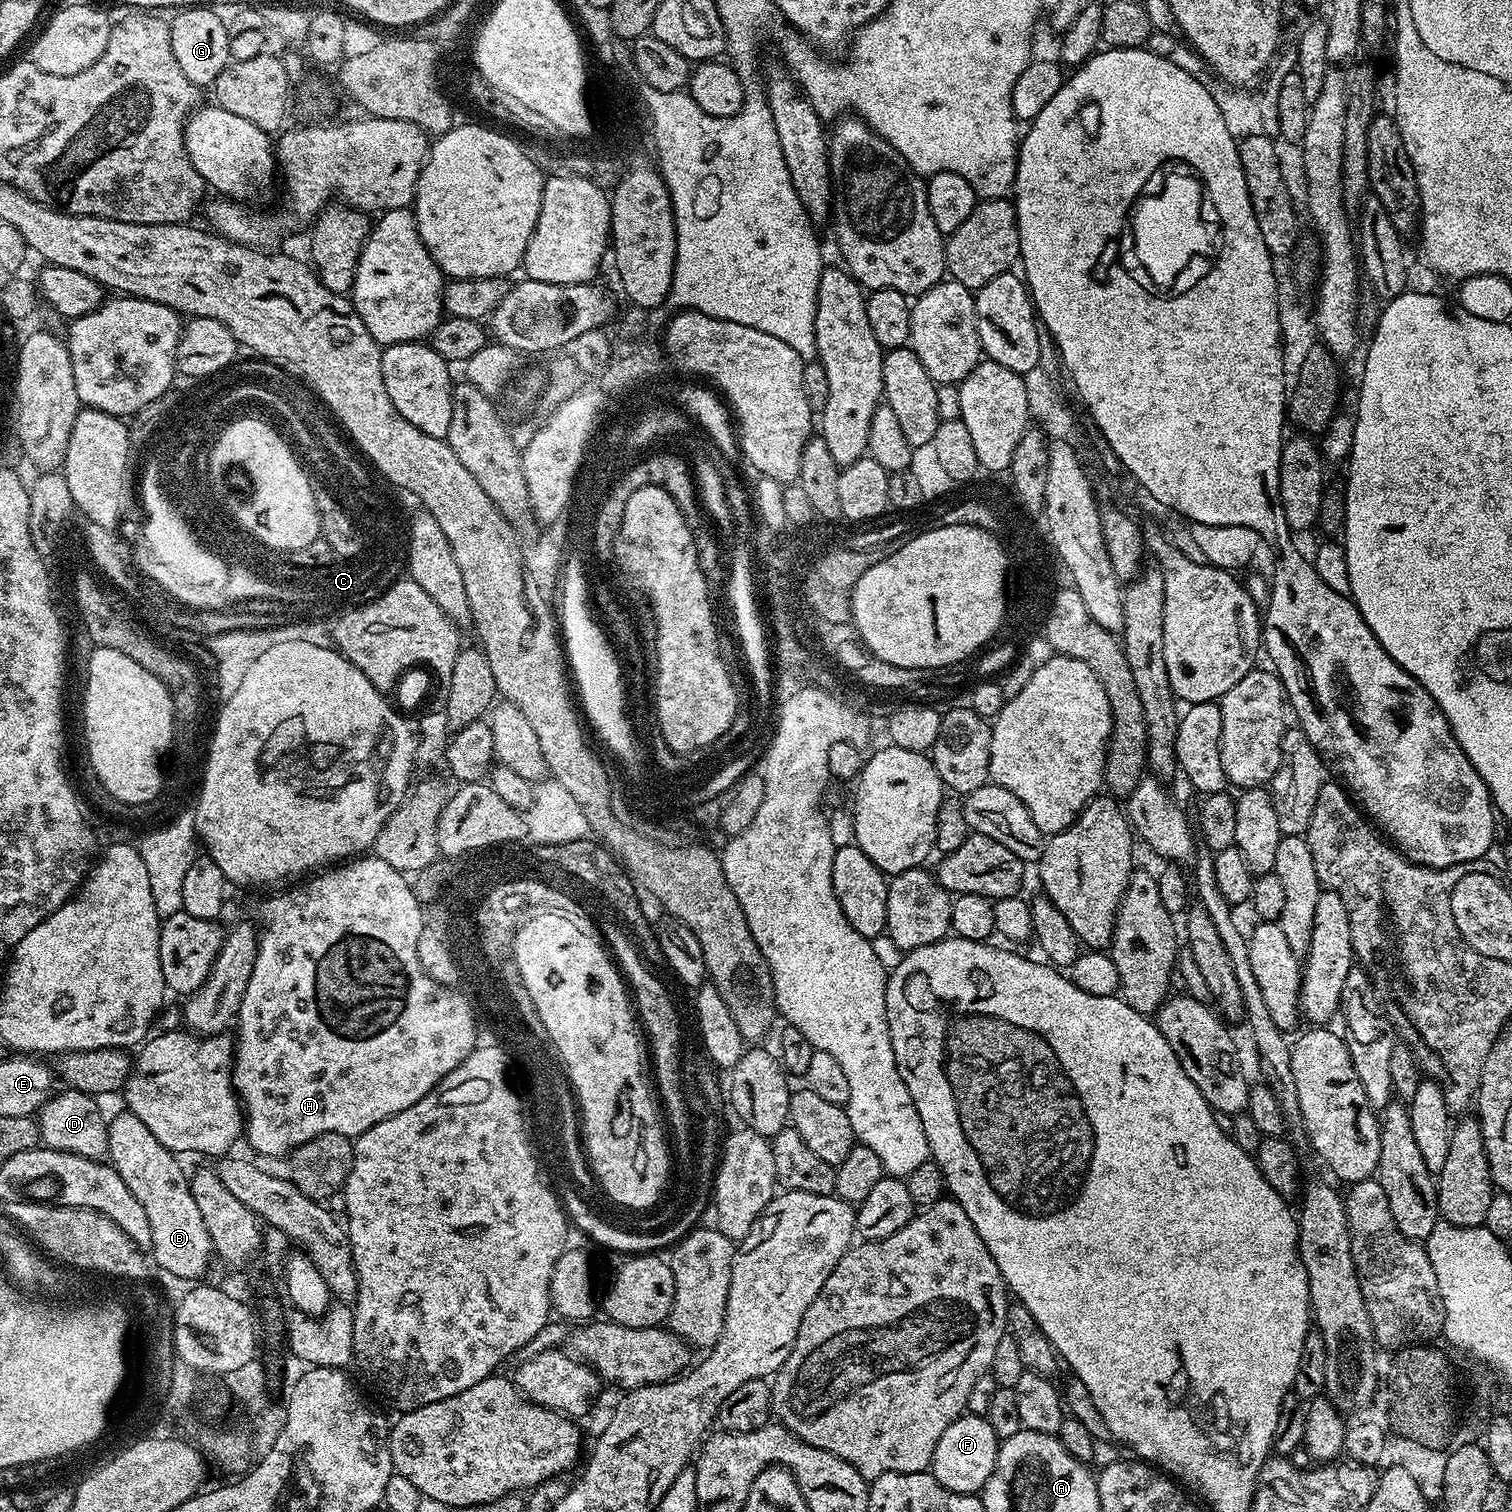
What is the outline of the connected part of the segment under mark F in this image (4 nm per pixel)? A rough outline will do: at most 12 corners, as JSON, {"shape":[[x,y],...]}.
{"shape":[[965,1414],[938,1438],[930,1471],[976,1494],[1000,1440],[988,1419]]}

